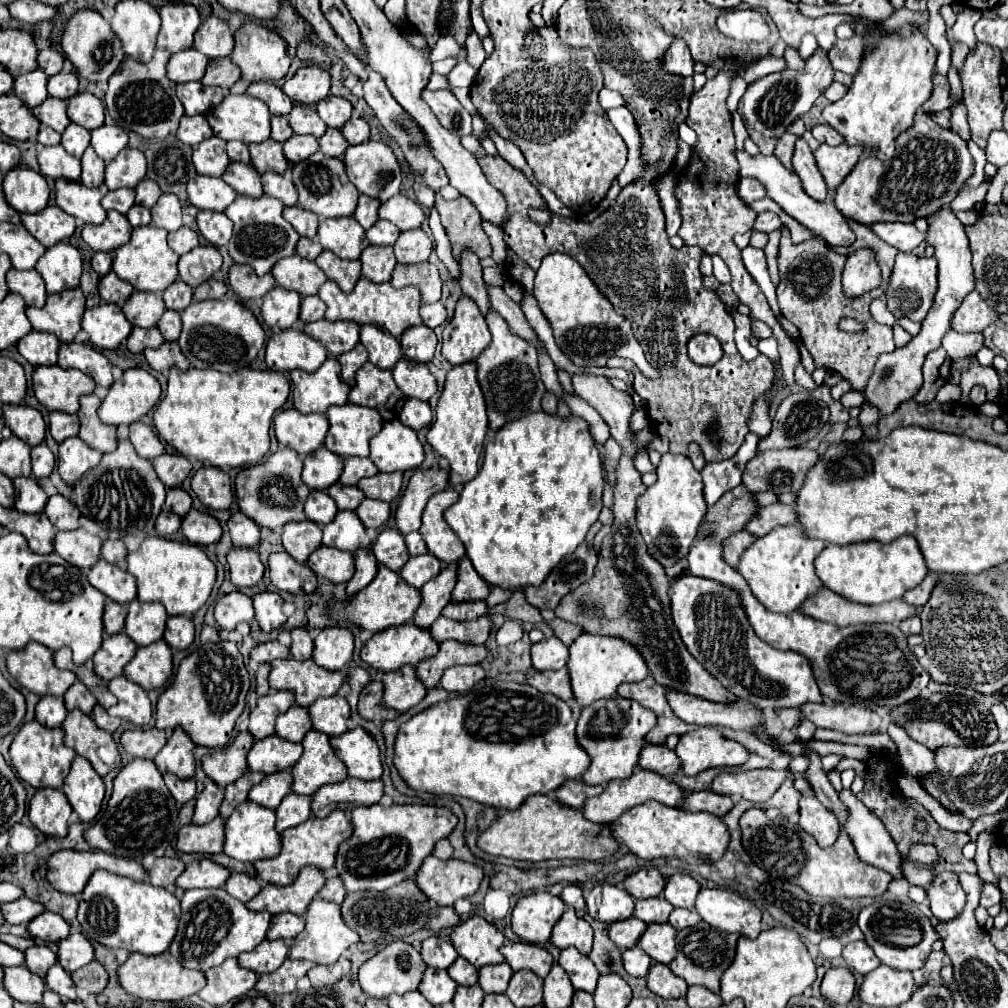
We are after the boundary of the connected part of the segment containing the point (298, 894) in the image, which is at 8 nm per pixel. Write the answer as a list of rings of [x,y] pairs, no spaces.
[[[306,866],[300,870],[298,878],[288,886],[264,884],[258,896],[246,902],[246,906],[250,910],[266,910],[270,914],[294,912],[298,916],[304,916],[306,908],[316,898],[324,882],[326,882],[326,876],[322,874],[322,870]]]

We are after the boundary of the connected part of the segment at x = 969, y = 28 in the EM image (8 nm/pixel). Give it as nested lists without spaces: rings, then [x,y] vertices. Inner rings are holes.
[[[966,8],[962,14],[958,14],[958,20],[952,28],[948,28],[948,42],[954,44],[954,42],[962,42],[970,48],[970,52],[974,52],[978,40],[974,36],[974,24],[980,20],[982,12],[980,10],[974,10],[974,8]]]

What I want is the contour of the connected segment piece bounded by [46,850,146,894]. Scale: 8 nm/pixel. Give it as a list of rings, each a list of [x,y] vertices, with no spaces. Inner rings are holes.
[[[60,850],[48,860],[46,878],[50,884],[66,894],[80,894],[86,886],[86,880],[94,874],[94,870],[108,870],[120,876],[134,878],[138,882],[146,880],[146,868],[140,862],[126,860],[102,850],[78,852],[78,850]]]

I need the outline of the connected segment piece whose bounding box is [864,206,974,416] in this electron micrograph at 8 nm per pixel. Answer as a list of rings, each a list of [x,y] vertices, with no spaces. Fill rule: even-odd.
[[[950,206],[942,208],[936,218],[930,218],[930,228],[926,236],[926,242],[934,246],[936,250],[934,256],[938,258],[938,292],[934,298],[934,308],[930,308],[926,320],[922,320],[922,328],[918,336],[914,336],[906,346],[896,348],[894,352],[882,354],[878,358],[874,366],[874,374],[864,392],[864,398],[870,400],[874,406],[878,406],[882,416],[892,414],[900,402],[910,400],[918,392],[918,388],[922,386],[922,364],[926,354],[940,348],[944,334],[952,330],[954,312],[962,304],[964,296],[974,290],[974,276],[972,276],[972,264],[970,264],[972,256],[970,256],[968,238],[964,234],[964,226],[948,208]]]

